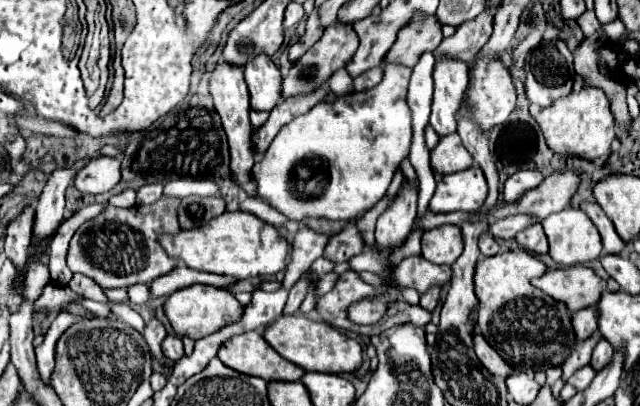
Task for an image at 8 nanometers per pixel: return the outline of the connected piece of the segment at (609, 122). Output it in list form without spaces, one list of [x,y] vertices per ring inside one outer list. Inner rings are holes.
[[[584,86],[580,92],[572,92],[566,98],[556,100],[552,106],[544,108],[536,122],[540,124],[546,144],[562,156],[578,156],[586,160],[596,160],[610,154],[610,146],[616,138],[616,120],[610,110],[610,102],[600,88]]]

